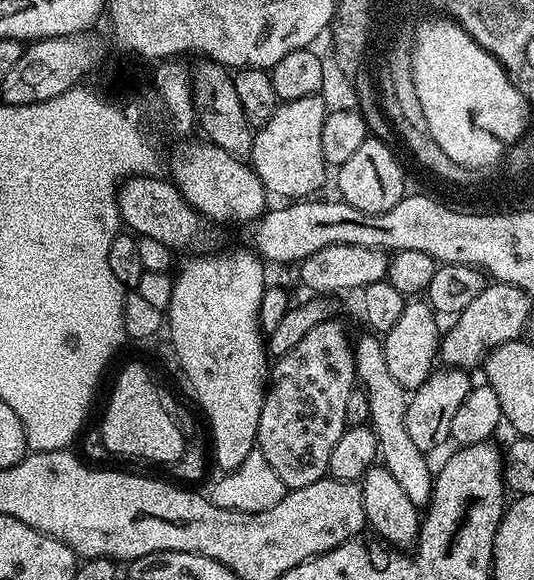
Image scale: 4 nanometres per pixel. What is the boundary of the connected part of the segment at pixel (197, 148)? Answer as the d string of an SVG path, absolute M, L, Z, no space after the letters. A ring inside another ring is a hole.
M199 141L184 142L172 154L170 178L180 190L180 197L213 223L251 223L259 219L266 210L266 191L256 171L248 162L240 162L234 156L230 156L230 152L222 152L222 148L218 148L213 142Z

